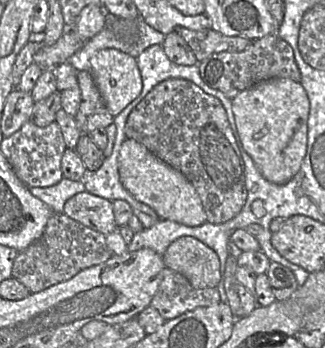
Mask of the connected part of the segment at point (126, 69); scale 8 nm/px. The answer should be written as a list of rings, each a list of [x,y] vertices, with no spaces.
[[[100,50],[90,59],[90,73],[113,117],[135,100],[142,90],[136,58],[120,50]]]

